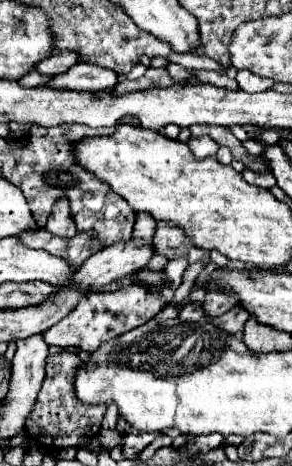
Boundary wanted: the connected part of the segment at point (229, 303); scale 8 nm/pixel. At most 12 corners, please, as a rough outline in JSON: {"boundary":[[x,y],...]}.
{"boundary":[[206,293],[204,315],[220,317],[238,305],[236,295]]}

